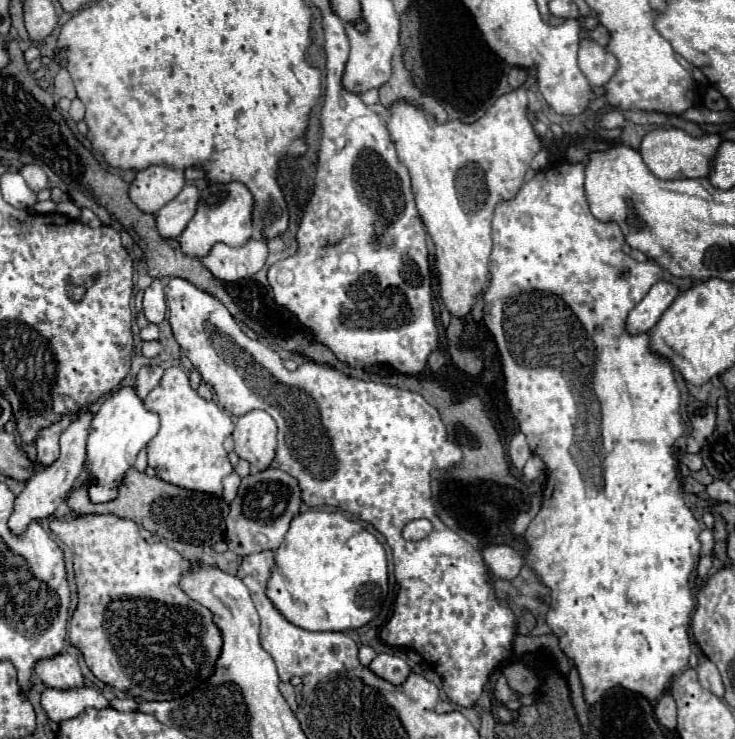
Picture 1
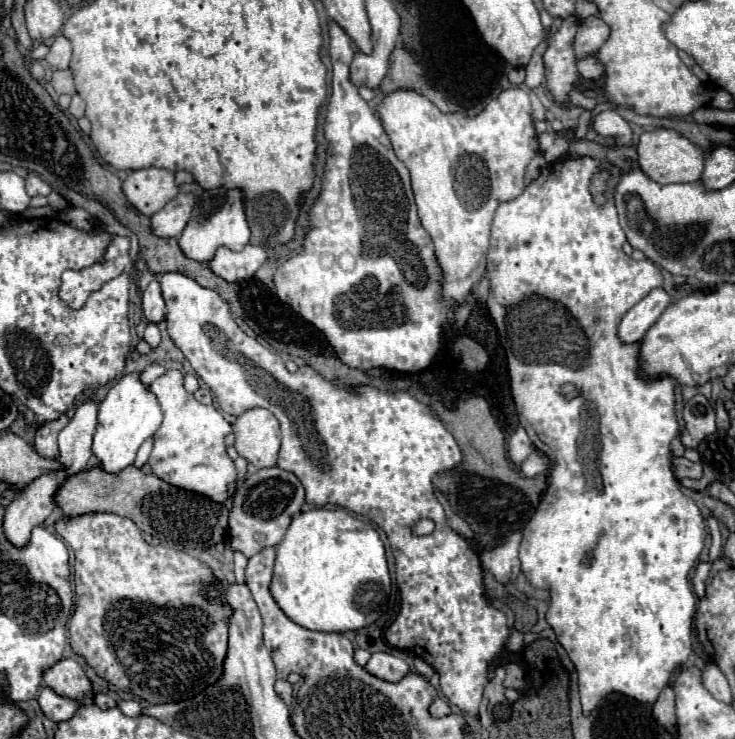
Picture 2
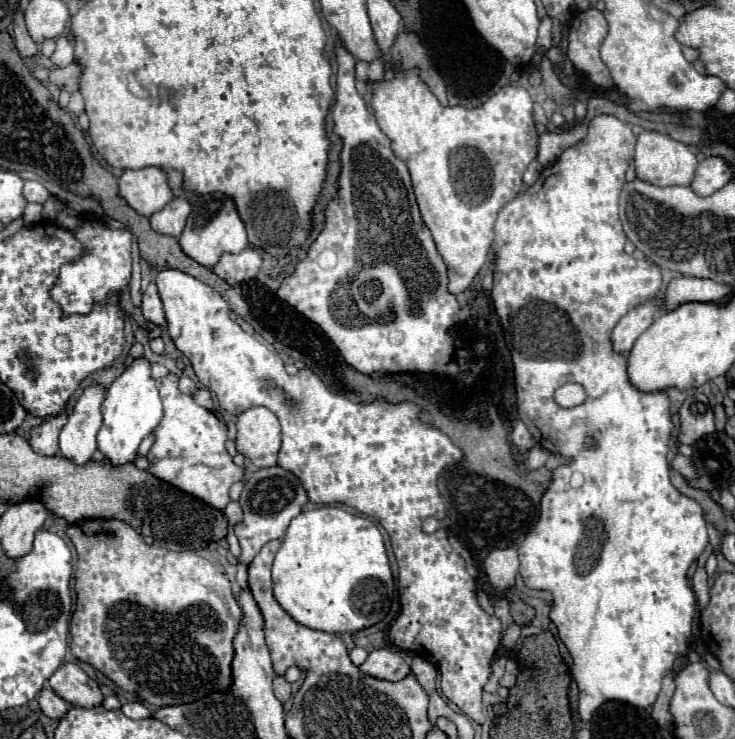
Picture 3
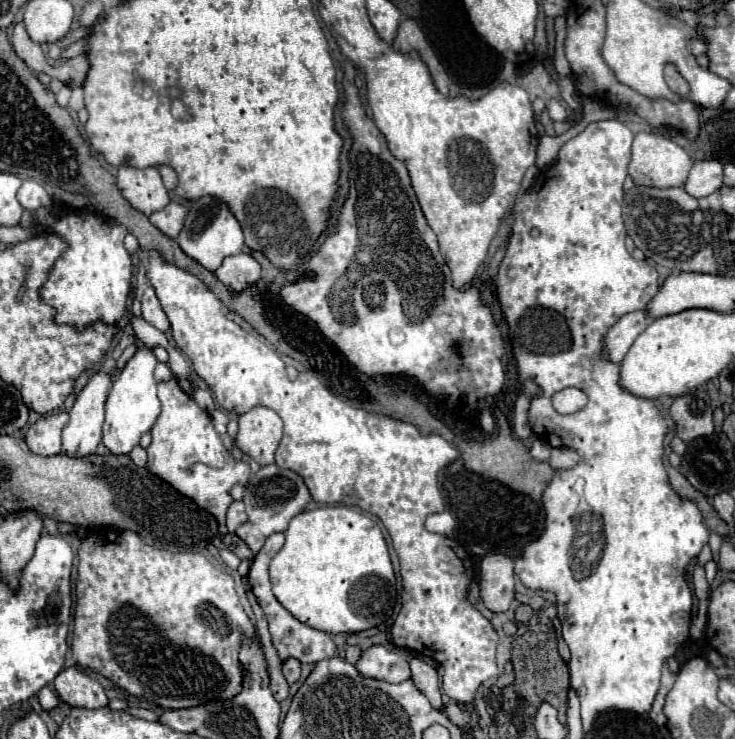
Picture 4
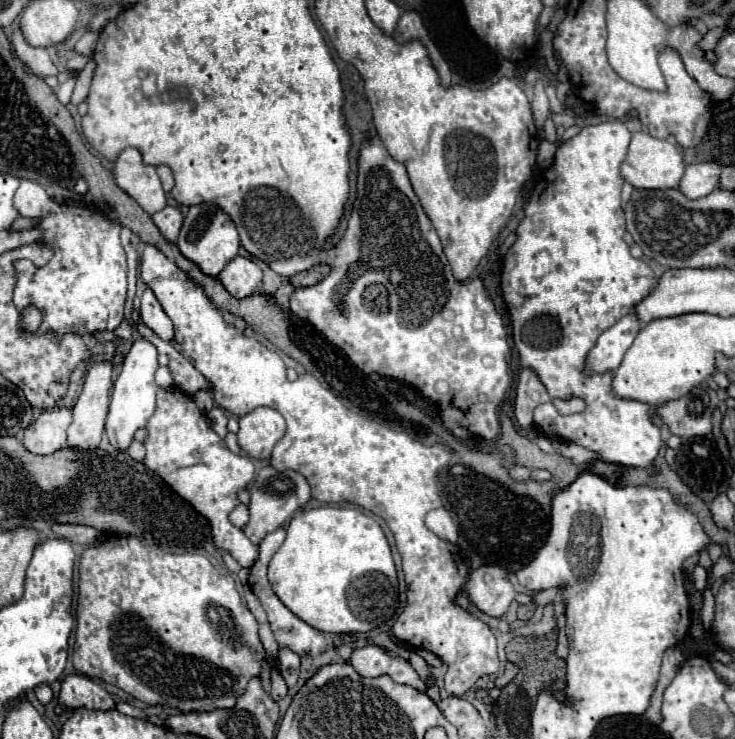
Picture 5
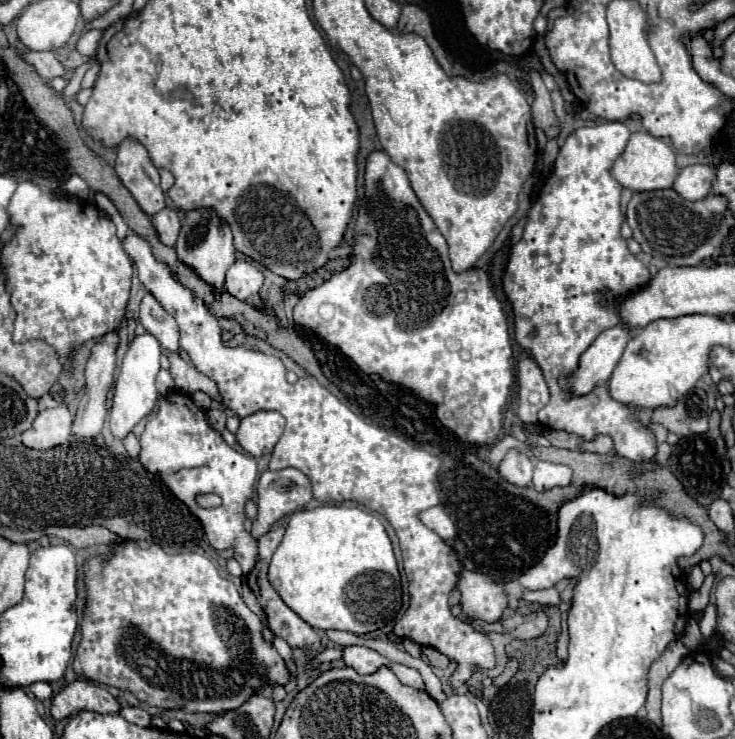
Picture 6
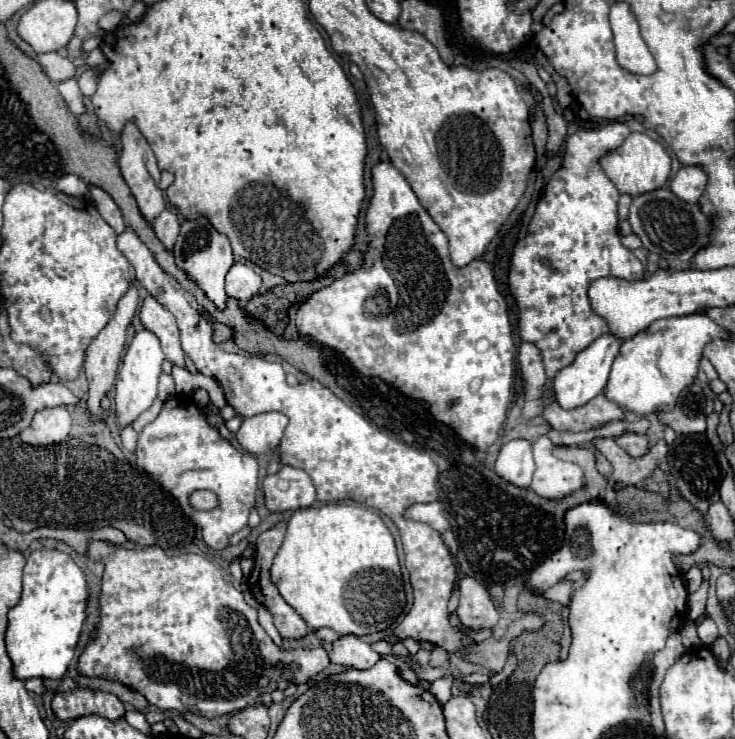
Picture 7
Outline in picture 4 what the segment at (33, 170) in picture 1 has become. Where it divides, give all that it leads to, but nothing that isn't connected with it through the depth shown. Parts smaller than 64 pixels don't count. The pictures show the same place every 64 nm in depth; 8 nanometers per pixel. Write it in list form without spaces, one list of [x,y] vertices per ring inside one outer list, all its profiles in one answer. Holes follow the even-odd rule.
[[[24,180],[22,182],[22,188],[18,190],[18,200],[28,210],[38,210],[40,206],[48,206],[50,204],[48,192],[36,180]]]

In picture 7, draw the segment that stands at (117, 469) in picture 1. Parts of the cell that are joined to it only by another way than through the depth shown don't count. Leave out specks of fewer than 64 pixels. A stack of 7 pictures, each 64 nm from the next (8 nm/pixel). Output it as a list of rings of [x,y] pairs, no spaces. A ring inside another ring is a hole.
[[[148,330],[136,332],[134,340],[130,342],[124,354],[124,360],[116,378],[114,402],[116,402],[116,424],[120,430],[132,424],[156,400],[156,386],[158,386],[158,376],[162,372],[162,360],[164,360],[164,352],[160,348],[160,340]]]

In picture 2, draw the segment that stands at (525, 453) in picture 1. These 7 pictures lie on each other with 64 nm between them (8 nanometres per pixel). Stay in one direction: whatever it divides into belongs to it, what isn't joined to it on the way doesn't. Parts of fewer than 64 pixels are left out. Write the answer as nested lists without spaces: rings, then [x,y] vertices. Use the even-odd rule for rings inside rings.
[[[522,426],[516,428],[516,432],[510,436],[508,440],[508,454],[510,454],[510,460],[516,464],[516,466],[522,466],[522,462],[534,452],[534,446],[526,434],[526,430]]]

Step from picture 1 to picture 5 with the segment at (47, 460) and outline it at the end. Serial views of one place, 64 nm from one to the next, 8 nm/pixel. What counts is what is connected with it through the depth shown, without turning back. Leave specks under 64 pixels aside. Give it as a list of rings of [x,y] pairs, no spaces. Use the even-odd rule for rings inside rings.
[[[64,406],[46,410],[24,430],[22,442],[32,454],[54,454],[66,446],[66,428],[70,422],[72,414]]]

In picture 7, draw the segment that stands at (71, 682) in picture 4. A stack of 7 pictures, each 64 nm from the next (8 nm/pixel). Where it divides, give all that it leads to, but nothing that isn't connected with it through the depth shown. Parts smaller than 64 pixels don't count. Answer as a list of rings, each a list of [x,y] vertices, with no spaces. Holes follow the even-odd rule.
[[[74,688],[60,692],[52,700],[54,716],[60,720],[76,720],[84,714],[98,714],[108,720],[118,720],[124,716],[124,704],[110,692],[92,688]]]

